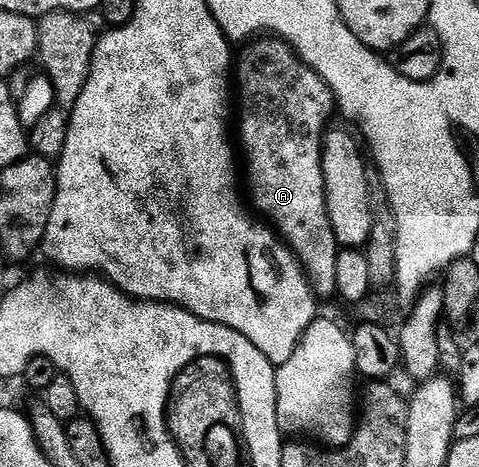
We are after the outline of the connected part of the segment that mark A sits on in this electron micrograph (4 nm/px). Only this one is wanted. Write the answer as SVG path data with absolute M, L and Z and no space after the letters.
M273 35L251 40L243 49L246 50L236 57L236 101L242 104L242 145L247 153L246 173L250 176L253 208L263 213L261 216L273 226L277 236L298 258L315 298L333 298L338 292L336 259L340 246L328 219L322 170L322 138L331 124L330 116L336 113L334 93L328 83L324 83L316 71L304 64L286 42Z

